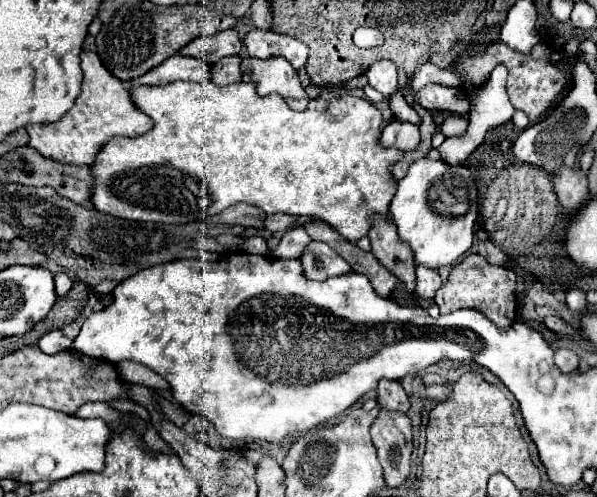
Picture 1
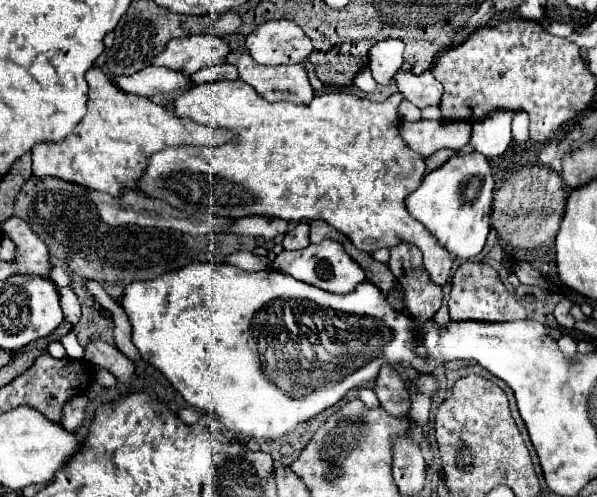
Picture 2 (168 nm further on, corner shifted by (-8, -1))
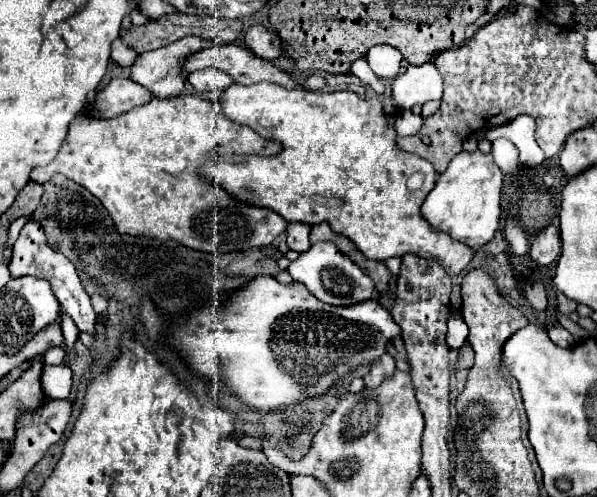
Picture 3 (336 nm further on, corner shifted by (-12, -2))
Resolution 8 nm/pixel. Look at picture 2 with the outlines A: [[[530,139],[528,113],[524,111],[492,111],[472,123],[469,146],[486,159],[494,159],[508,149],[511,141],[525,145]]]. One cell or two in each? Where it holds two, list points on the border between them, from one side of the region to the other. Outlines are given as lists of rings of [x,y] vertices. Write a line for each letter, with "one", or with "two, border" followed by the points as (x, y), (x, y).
A: two, border (514, 111), (510, 122), (513, 140)

